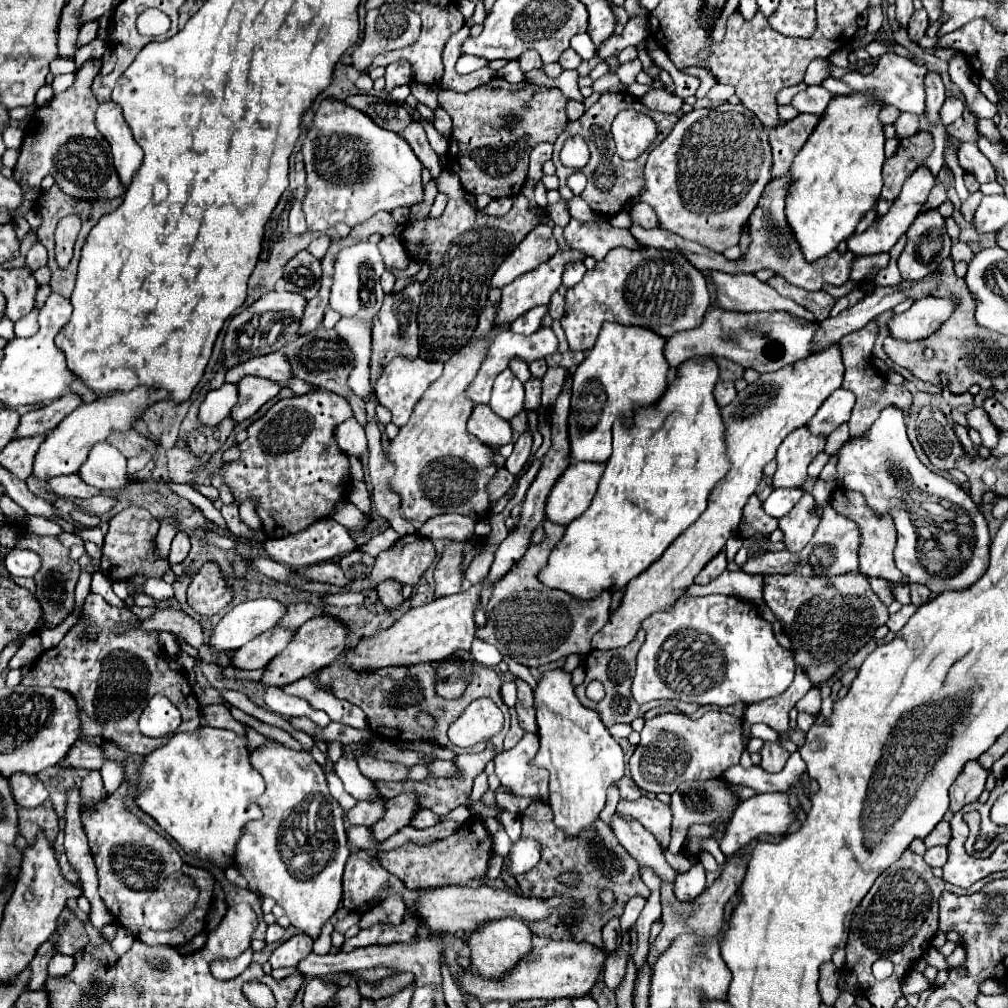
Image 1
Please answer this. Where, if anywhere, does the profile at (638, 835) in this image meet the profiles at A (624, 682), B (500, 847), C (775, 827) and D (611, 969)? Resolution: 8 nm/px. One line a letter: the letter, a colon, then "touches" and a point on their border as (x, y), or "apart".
A: apart
B: apart
C: apart
D: apart

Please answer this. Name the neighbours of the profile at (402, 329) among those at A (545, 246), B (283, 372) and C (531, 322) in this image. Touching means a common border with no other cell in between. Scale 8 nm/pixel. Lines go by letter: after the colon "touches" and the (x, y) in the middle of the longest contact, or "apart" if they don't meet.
A: apart
B: apart
C: apart

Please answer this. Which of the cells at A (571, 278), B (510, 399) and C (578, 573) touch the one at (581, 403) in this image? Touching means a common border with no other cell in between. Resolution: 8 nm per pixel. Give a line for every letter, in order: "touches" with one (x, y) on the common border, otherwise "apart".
A: apart
B: apart
C: touches (611, 445)

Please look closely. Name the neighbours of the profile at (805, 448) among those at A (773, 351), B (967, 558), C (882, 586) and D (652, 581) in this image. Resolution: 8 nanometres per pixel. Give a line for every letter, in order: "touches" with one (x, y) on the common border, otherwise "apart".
A: apart
B: touches (810, 462)
C: apart
D: touches (786, 437)

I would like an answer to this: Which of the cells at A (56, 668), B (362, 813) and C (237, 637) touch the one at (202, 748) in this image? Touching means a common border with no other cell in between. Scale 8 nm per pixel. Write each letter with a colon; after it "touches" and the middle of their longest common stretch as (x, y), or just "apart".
A: touches (190, 731)
B: apart
C: apart

